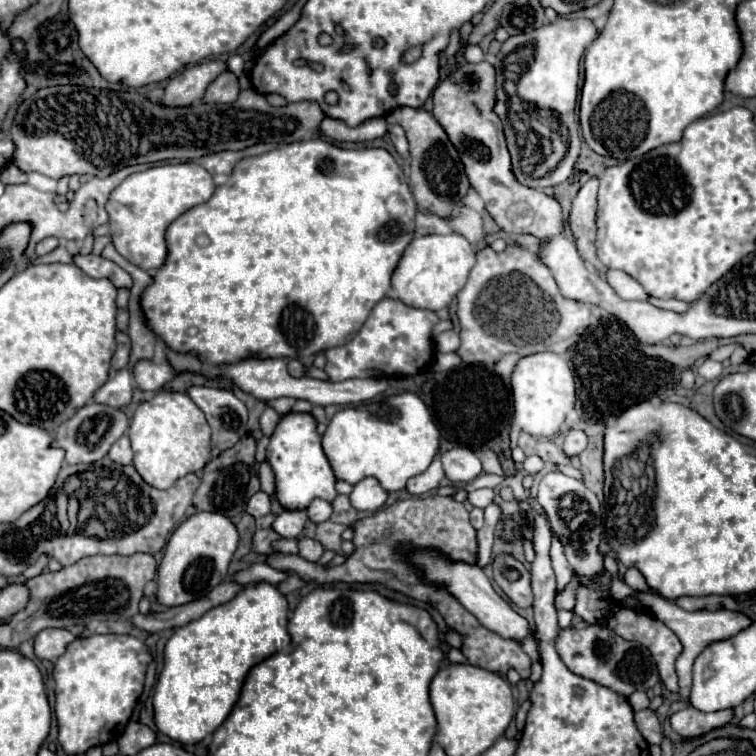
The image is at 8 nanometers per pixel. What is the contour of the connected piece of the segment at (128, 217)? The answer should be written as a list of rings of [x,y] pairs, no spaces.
[[[163,164],[127,176],[109,196],[107,214],[115,250],[141,270],[157,270],[167,256],[165,230],[183,212],[207,202],[215,190],[211,174],[195,164]]]

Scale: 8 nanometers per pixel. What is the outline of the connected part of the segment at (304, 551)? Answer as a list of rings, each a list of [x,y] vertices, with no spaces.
[[[301,538],[299,540],[299,556],[309,560],[309,562],[317,562],[323,554],[323,546],[317,540],[311,538]]]

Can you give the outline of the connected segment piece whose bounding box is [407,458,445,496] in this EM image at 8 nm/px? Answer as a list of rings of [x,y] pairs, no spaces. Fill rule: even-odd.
[[[435,458],[435,460],[431,462],[431,466],[429,466],[423,474],[417,474],[417,476],[413,476],[413,478],[407,482],[407,492],[409,492],[411,496],[421,496],[421,494],[425,494],[425,492],[435,490],[435,488],[441,484],[443,478],[445,478],[445,472],[443,472],[441,460]]]

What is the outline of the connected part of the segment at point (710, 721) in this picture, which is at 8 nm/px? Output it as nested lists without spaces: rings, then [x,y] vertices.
[[[687,706],[685,710],[679,710],[671,716],[671,728],[681,734],[683,738],[695,738],[703,736],[713,728],[719,728],[731,720],[733,710],[721,710],[721,712],[699,712],[693,706]]]

